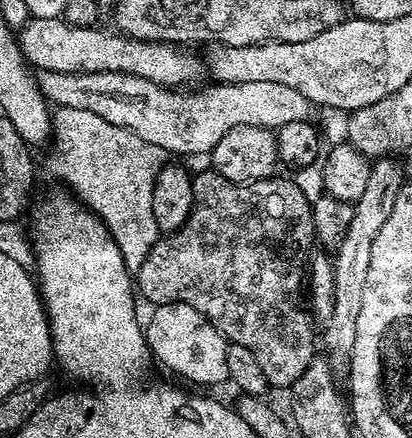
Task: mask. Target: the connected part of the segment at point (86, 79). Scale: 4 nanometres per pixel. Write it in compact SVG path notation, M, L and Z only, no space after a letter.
M58 70L37 71L35 73L38 86L45 100L56 108L70 110L94 110L98 118L106 118L106 122L114 122L114 126L122 126L122 130L130 130L130 134L138 134L142 142L150 142L150 146L158 146L166 154L172 152L176 156L200 156L211 153L218 142L222 142L225 134L230 134L234 126L262 126L279 130L289 122L312 120L314 105L298 90L290 86L281 86L278 82L238 82L237 84L209 83L209 88L201 92L196 90L177 90L163 88L160 84L150 82L146 78L138 78L125 72L59 72Z

